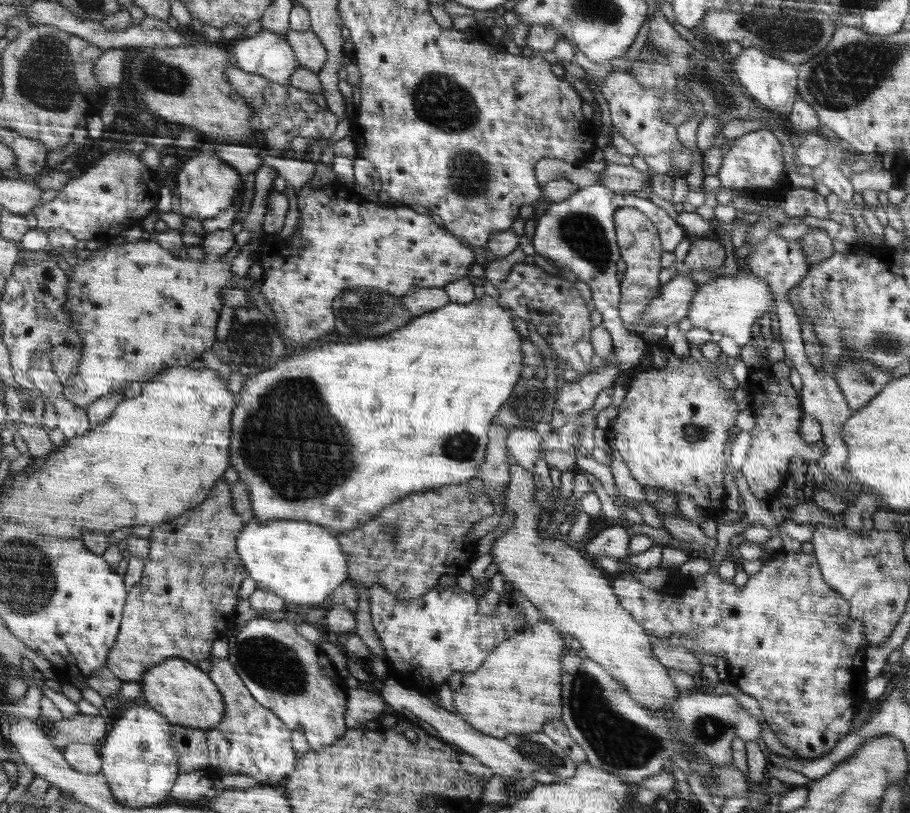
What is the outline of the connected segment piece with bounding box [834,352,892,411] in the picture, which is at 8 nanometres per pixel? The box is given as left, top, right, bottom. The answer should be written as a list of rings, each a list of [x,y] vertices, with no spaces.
[[[849,352],[836,365],[834,376],[852,411],[867,406],[892,381],[892,371],[884,371],[866,359],[852,357]]]

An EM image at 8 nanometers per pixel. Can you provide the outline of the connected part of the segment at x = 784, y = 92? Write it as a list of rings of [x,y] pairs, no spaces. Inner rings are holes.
[[[754,46],[752,48],[744,48],[734,59],[733,70],[737,76],[735,80],[744,89],[746,94],[760,106],[787,116],[791,112],[794,101],[797,98],[797,67],[779,58],[774,58],[768,52],[762,50],[762,48],[758,49]]]

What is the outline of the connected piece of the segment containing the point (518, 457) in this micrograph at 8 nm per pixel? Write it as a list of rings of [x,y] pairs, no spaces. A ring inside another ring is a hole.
[[[514,427],[509,428],[506,437],[506,448],[511,462],[518,463],[524,468],[535,468],[535,462],[540,458],[543,438],[533,429]]]

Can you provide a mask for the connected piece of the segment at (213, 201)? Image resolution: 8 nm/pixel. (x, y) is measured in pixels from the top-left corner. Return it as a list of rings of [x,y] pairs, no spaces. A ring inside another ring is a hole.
[[[205,153],[186,159],[177,181],[173,183],[178,186],[181,194],[182,205],[179,211],[184,216],[200,221],[216,218],[236,202],[236,192],[238,192],[240,182],[242,182],[240,174],[217,153]]]

